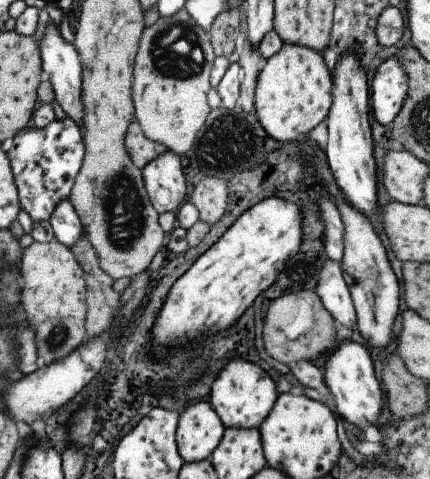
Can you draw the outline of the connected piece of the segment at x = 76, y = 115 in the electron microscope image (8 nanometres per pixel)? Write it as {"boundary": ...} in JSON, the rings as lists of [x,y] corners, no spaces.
{"boundary":[[[50,21],[47,22],[47,28],[43,31],[43,35],[39,39],[37,45],[41,59],[41,69],[46,73],[53,94],[58,105],[62,108],[66,118],[75,121],[75,124],[82,129],[83,103],[81,100],[81,63],[75,47],[66,43],[62,39],[59,31]]]}

